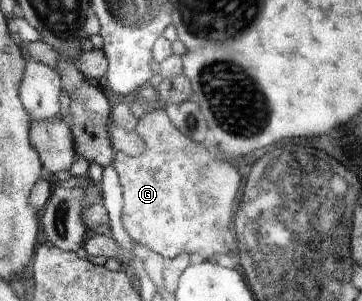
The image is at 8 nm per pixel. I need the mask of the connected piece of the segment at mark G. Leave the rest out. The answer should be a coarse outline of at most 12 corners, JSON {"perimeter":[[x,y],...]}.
{"perimeter":[[161,108],[116,151],[120,218],[165,260],[225,238],[237,170]]}

